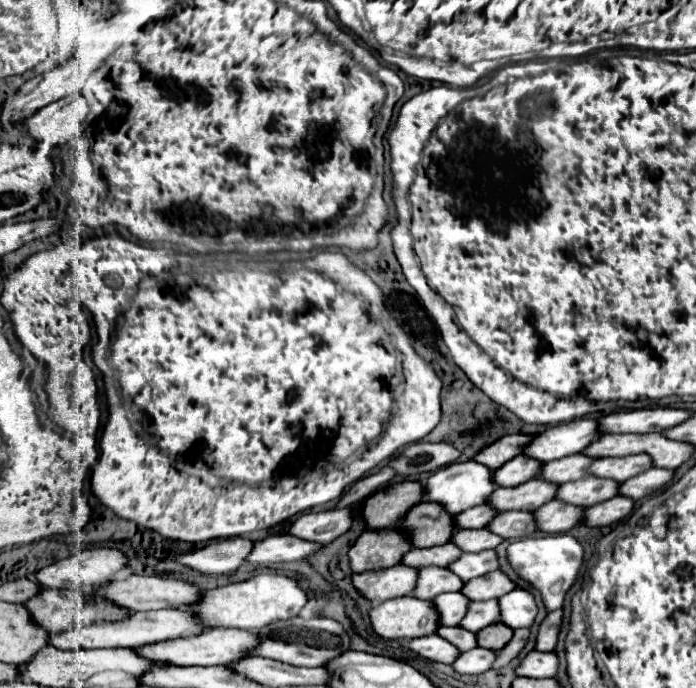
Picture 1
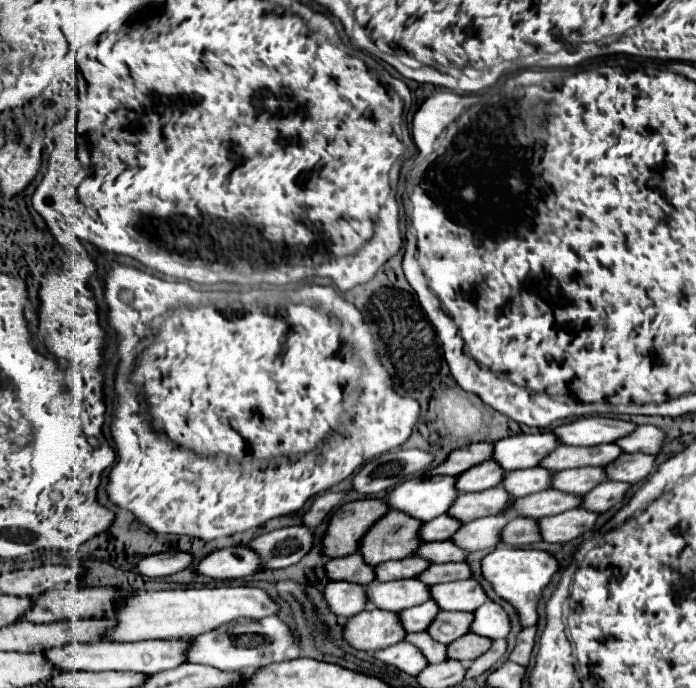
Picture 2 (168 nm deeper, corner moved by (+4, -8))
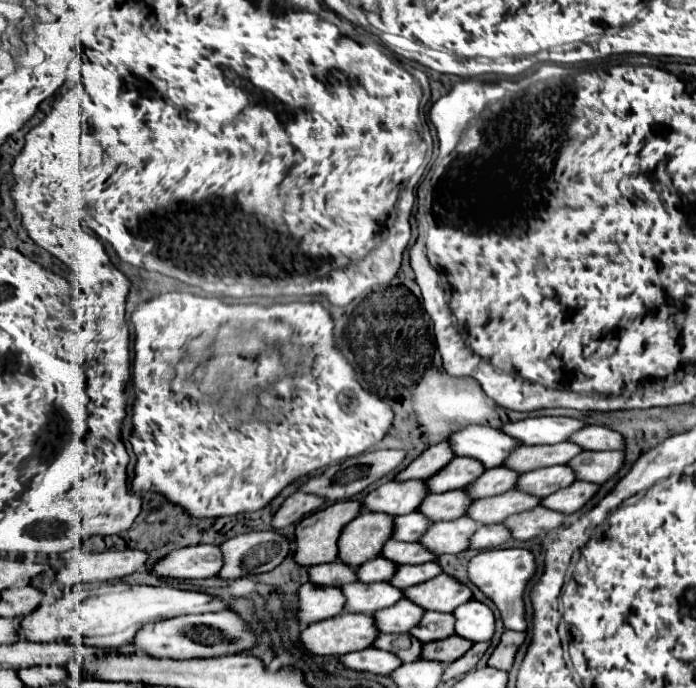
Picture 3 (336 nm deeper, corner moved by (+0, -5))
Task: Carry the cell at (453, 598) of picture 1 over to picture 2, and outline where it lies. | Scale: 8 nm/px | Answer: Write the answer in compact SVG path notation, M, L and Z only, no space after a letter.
M427 600L427 604L419 604L413 608L405 608L405 612L399 612L399 620L405 628L405 632L425 632L429 622L437 616L439 608L433 600Z

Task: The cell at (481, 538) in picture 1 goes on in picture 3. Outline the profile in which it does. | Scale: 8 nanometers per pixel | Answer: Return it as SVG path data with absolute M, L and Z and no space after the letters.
M389 541L389 545L385 545L385 553L383 557L399 563L399 565L415 565L415 563L427 563L427 561L437 561L439 555L425 549L425 545L419 543L405 543L405 541Z

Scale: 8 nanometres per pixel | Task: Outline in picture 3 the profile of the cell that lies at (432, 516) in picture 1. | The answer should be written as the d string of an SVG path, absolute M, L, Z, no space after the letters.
M361 513L341 533L339 559L349 561L355 569L381 555L395 529L395 517L387 513Z

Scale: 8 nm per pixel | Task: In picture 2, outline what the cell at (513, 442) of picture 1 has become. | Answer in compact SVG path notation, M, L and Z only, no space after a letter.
M477 442L477 444L467 444L461 446L457 450L453 450L447 460L431 470L425 472L425 476L437 476L437 474L445 474L445 476L459 476L461 472L469 470L475 464L481 464L483 460L489 460L493 452L493 446L487 442Z

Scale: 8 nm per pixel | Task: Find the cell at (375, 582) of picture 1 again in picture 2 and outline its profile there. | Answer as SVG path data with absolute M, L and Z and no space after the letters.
M329 582L325 586L323 596L325 596L329 610L335 616L351 618L351 616L359 614L361 610L365 610L365 606L367 606L365 588L367 586L349 584L349 582Z

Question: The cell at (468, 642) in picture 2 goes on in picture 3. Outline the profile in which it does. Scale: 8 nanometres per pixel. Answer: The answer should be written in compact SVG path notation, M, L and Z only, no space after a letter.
M453 635L449 639L445 639L445 641L425 643L425 657L423 659L453 663L453 661L461 659L471 647L473 647L473 641L467 641L465 637Z

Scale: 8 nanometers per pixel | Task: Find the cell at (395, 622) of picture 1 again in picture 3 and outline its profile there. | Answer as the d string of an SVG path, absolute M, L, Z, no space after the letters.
M341 613L303 629L301 641L315 655L345 655L371 647L379 633L373 615Z

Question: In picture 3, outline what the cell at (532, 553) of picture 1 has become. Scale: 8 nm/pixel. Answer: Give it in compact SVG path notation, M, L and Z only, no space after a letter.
M487 549L475 555L469 561L469 579L499 607L503 623L507 629L513 631L525 631L527 629L527 619L525 619L525 601L523 593L533 579L537 571L535 557L529 549Z

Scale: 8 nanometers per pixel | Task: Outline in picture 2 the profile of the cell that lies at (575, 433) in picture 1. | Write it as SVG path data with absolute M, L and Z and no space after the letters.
M551 432L517 434L517 436L507 436L493 442L491 458L507 472L519 470L519 468L533 468L555 446L559 446L559 440Z

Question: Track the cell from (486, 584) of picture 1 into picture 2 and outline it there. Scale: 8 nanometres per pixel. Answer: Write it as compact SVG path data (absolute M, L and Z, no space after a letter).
M455 580L445 584L429 586L431 600L437 602L441 610L451 612L475 612L483 602L487 602L487 594L475 580Z

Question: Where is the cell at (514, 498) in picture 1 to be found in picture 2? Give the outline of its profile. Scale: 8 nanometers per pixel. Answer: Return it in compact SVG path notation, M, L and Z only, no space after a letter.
M489 488L483 492L471 492L471 494L461 494L457 500L453 500L453 508L449 508L449 516L459 520L459 522L471 522L481 516L493 516L499 514L505 504L509 504L513 498L501 488Z

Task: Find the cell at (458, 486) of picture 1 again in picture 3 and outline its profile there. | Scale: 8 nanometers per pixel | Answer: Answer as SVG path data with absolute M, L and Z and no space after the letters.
M393 479L371 491L363 499L363 505L367 511L379 511L397 517L417 511L429 493L431 491L427 483L421 479L409 479L409 481Z

